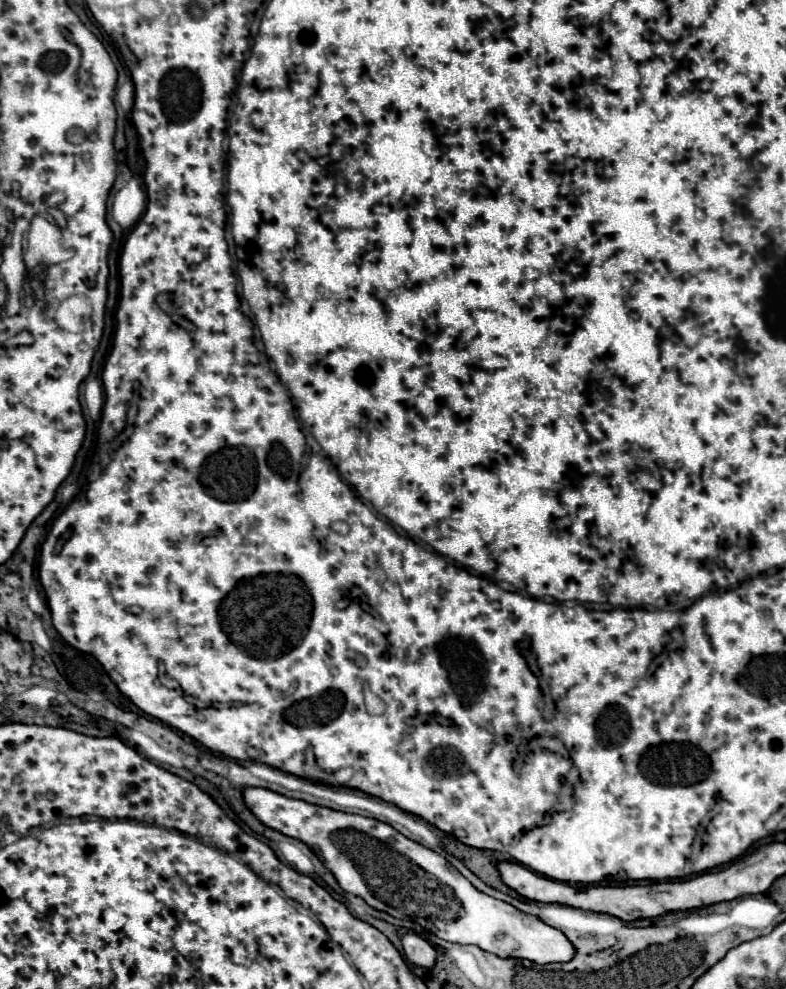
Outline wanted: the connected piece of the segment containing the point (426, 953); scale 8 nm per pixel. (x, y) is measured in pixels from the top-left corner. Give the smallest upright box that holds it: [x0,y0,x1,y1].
[401,933,437,969]

